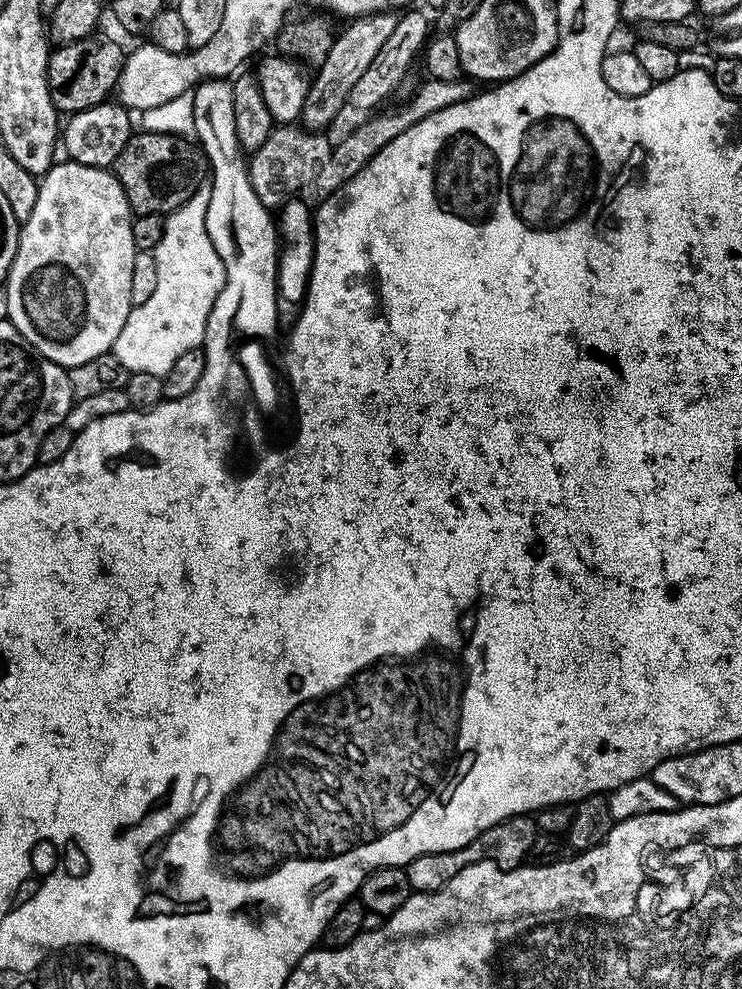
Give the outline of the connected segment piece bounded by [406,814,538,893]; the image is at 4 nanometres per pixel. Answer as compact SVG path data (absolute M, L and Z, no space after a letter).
M531 815L512 816L509 820L503 820L490 826L490 830L478 834L478 838L474 838L474 842L470 842L458 850L422 854L411 860L406 866L413 893L436 892L442 886L446 886L446 882L450 882L450 878L454 878L454 874L458 874L458 870L466 870L466 866L477 864L480 860L492 860L498 867L505 870L521 867L529 859L529 852L537 835L536 821Z

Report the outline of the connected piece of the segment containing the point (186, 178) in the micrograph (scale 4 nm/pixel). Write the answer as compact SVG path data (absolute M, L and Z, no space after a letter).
M137 131L122 146L122 154L118 154L114 165L114 174L122 186L122 190L128 199L128 205L132 207L135 215L154 214L159 216L173 212L178 206L185 204L189 198L198 191L206 180L206 161L203 152L195 143L189 142L179 135L171 132L146 132Z

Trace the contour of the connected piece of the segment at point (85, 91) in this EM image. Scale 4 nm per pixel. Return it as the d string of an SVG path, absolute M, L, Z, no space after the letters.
M93 34L69 44L60 44L51 49L48 57L48 89L57 113L71 114L81 112L95 104L105 103L113 95L116 83L120 77L120 71L124 65L126 52L125 49L120 49L118 41L111 40L108 36L100 35Z

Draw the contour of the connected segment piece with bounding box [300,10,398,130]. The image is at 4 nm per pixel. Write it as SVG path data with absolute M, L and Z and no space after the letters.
M381 10L372 12L368 16L357 16L351 21L352 24L344 33L337 35L330 46L330 54L326 54L326 62L318 66L320 72L317 76L311 77L306 102L300 111L300 120L303 127L309 130L324 130L327 124L332 124L336 120L336 115L343 110L344 104L349 103L354 82L362 78L364 71L374 62L378 50L382 50L382 42L390 39L390 34L394 34L398 16L395 11Z

